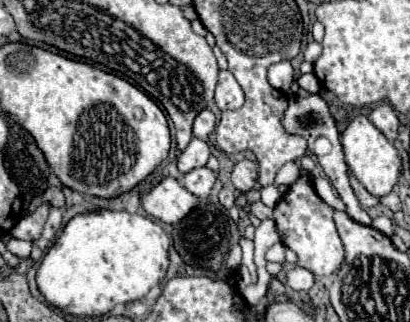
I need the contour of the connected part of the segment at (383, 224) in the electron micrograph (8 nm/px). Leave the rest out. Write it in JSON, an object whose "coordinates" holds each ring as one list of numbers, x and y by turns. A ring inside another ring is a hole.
{"coordinates":[[379,216,378,218,375,218,372,221,371,226,382,232,383,234,387,235,388,237,391,237,394,233,391,219,386,216]]}

